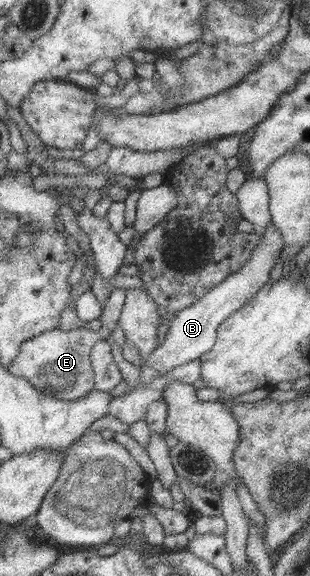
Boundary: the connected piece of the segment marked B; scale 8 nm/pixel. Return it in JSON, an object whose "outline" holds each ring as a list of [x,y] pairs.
{"outline":[[[269,224],[260,233],[260,243],[251,251],[250,257],[239,270],[226,276],[218,285],[213,286],[201,298],[195,299],[188,307],[179,309],[169,322],[169,328],[163,342],[151,351],[151,354],[139,367],[139,384],[144,385],[154,376],[181,366],[193,359],[198,359],[204,352],[211,350],[216,341],[216,328],[230,314],[251,300],[255,293],[269,280],[269,272],[276,262],[276,258],[284,247],[279,229]]]}

